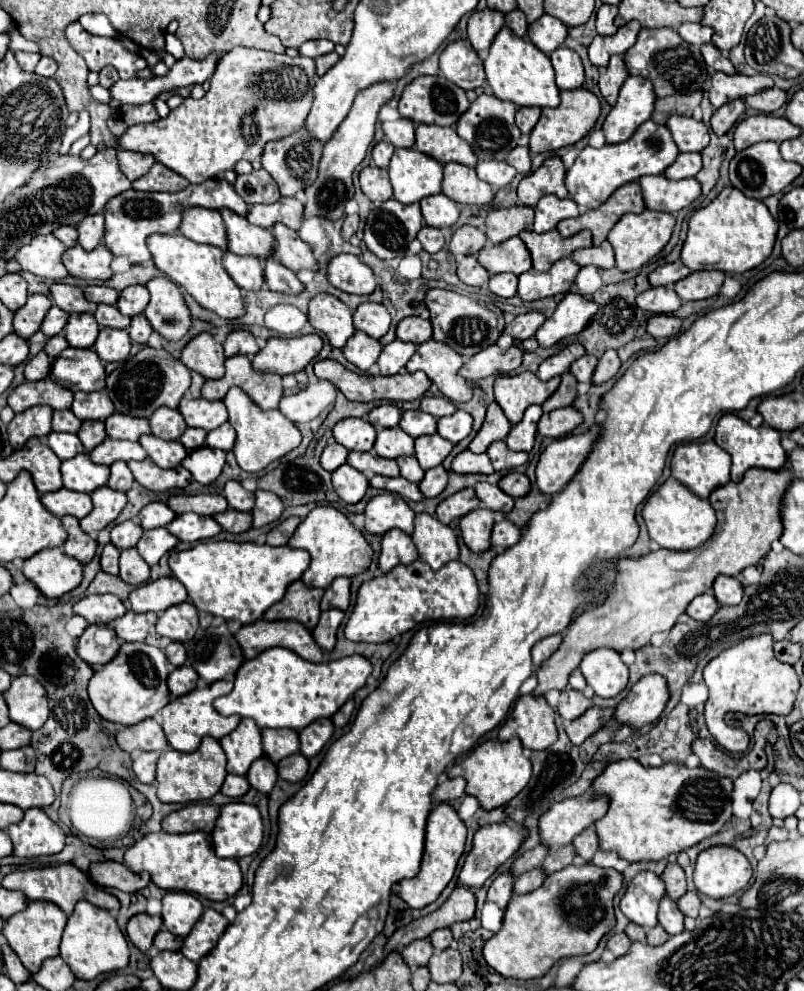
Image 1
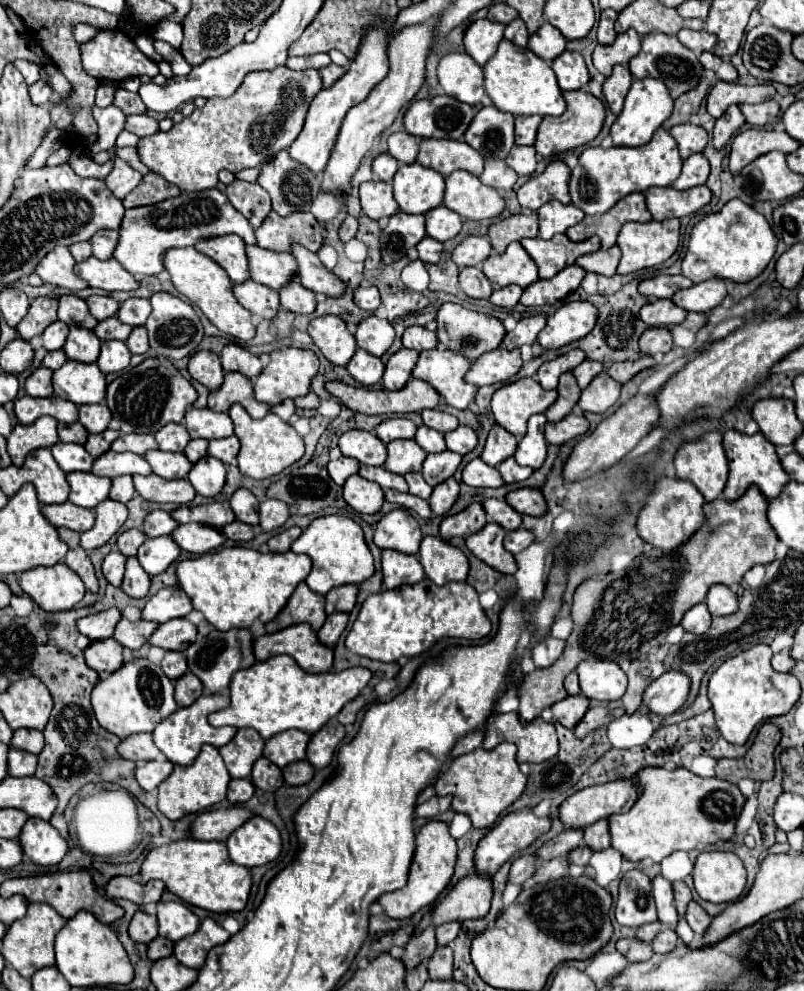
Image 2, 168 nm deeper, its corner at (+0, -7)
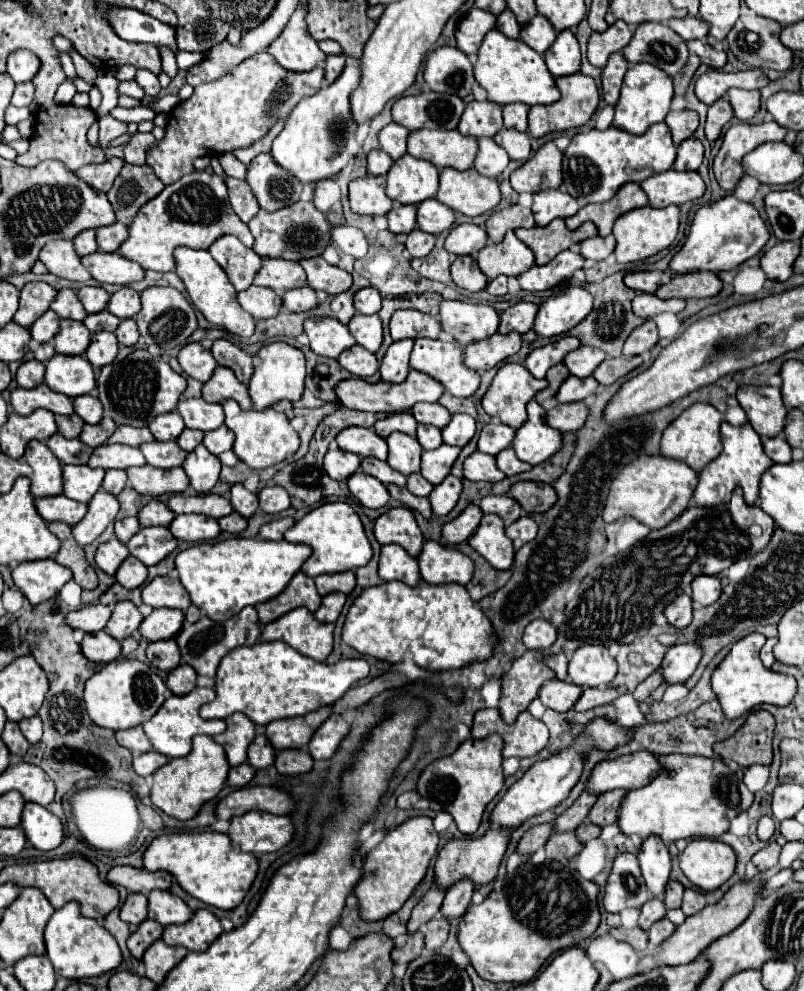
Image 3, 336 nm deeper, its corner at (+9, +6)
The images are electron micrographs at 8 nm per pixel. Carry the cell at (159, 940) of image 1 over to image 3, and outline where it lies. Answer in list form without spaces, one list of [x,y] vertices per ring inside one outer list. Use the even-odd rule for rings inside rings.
[[[147,918],[147,920],[141,922],[141,926],[129,936],[127,946],[129,946],[129,950],[131,950],[131,954],[133,954],[135,958],[141,958],[143,952],[145,952],[153,942],[157,942],[157,940],[161,938],[161,934],[163,934],[163,926],[157,924],[155,920]]]

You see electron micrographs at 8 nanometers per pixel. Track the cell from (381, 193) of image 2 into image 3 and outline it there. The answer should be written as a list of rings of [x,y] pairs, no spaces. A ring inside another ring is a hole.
[[[367,174],[349,184],[349,202],[355,214],[387,214],[393,206],[393,200],[385,194],[385,176]]]

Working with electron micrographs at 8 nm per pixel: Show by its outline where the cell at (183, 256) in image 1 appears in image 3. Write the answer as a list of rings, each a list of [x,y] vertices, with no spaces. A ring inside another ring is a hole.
[[[175,248],[175,272],[183,280],[187,294],[193,306],[215,326],[221,326],[237,336],[251,336],[255,330],[255,320],[245,312],[237,302],[237,290],[229,282],[225,270],[209,256],[207,250],[193,250],[193,248]]]

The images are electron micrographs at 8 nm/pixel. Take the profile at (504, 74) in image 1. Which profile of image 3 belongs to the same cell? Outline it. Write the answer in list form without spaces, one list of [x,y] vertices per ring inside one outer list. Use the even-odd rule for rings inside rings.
[[[491,30],[483,38],[477,56],[479,58],[475,64],[475,80],[487,90],[487,100],[501,106],[511,102],[535,106],[535,104],[553,104],[559,100],[555,78],[549,74],[543,56],[533,48],[529,48],[523,40],[511,40],[501,32]]]

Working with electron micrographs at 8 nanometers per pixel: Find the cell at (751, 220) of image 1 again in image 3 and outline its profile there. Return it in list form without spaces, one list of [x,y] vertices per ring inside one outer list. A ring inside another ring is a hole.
[[[733,194],[713,202],[711,206],[703,206],[695,212],[695,218],[689,228],[689,236],[681,250],[673,256],[669,268],[677,274],[687,274],[695,270],[733,270],[745,260],[753,258],[761,252],[761,248],[769,240],[769,230],[755,210],[753,204],[737,200]]]

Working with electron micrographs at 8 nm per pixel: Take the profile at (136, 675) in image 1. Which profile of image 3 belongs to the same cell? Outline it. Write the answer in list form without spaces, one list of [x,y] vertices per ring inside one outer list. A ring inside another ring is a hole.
[[[113,660],[101,666],[87,682],[85,682],[85,706],[91,720],[97,726],[111,730],[125,730],[133,726],[141,726],[149,720],[159,706],[165,702],[165,682],[159,678],[157,670],[141,660]]]

